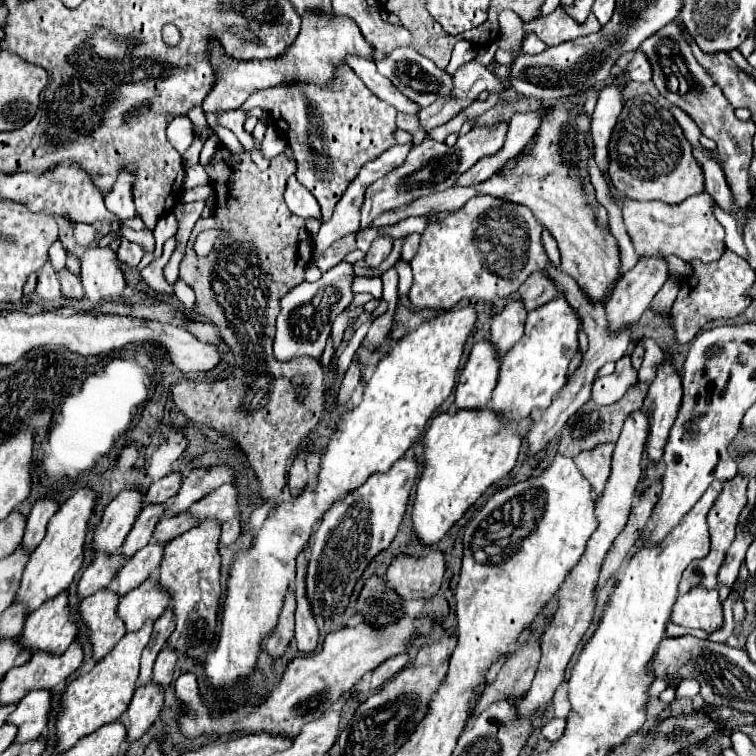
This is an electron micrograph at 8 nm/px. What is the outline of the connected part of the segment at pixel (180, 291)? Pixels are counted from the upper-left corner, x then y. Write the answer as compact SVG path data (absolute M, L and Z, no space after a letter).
M177 282L173 288L175 288L175 296L179 296L181 304L183 304L187 310L191 310L191 308L195 306L195 294L193 294L193 290L187 288L187 284L183 284L183 282Z

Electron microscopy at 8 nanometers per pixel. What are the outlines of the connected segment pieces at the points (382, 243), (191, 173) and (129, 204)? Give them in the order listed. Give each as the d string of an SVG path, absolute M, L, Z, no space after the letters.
M377 238L371 246L371 250L365 254L365 262L367 266L379 266L391 252L391 240L389 238Z
M195 164L191 168L185 170L185 180L183 180L185 188L195 188L195 186L205 186L205 184L211 184L209 182L209 174L205 170L205 166L201 164Z
M119 174L111 194L107 194L105 198L105 206L119 220L131 220L139 216L131 198L131 174Z

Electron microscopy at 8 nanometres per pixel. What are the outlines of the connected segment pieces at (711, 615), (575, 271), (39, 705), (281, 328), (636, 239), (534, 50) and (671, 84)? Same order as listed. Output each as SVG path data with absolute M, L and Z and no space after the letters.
M699 586L679 596L671 612L671 622L715 632L723 624L723 608L717 592Z
M563 100L557 106L543 106L539 110L545 114L541 116L541 126L533 136L533 144L527 152L517 156L517 162L511 168L503 168L481 184L451 186L451 190L419 198L411 202L411 206L395 210L395 214L383 214L383 218L375 220L375 226L397 224L407 216L459 210L469 198L479 194L491 194L525 204L557 240L561 250L561 272L569 274L579 284L591 304L601 304L611 298L613 288L621 278L621 258L617 238L609 230L609 214L605 206L597 202L595 188L589 178L591 150L587 146L587 134L591 118L585 116L583 102L573 104Z
M37 690L27 694L15 708L15 712L9 714L7 722L17 726L15 744L25 744L31 740L37 740L41 732L47 726L51 710L51 692L49 690Z
M341 262L335 268L327 270L317 282L301 282L281 298L281 312L277 316L277 334L273 342L273 352L277 360L291 360L299 356L319 358L323 354L333 320L353 300L351 280L353 280L353 266Z
M695 194L681 204L665 204L665 202L637 202L623 200L623 218L627 224L627 232L633 238L635 252L639 256L651 254L675 254L683 260L701 260L713 262L721 258L725 250L725 228L715 218L715 200L707 194Z
M532 34L527 37L521 47L521 52L528 54L539 54L547 48L546 44L543 43L536 35Z
M667 24L663 30L655 32L647 42L643 42L643 52L647 58L651 58L653 66L653 82L663 98L667 98L671 104L685 110L701 128L701 132L717 142L717 152L723 160L723 170L727 174L727 182L735 194L735 200L739 206L747 206L751 202L751 190L749 190L749 166L753 158L753 122L741 122L733 114L731 102L727 102L723 90L715 84L711 74L695 60L691 54L691 48L687 46L685 38L681 36L681 30L677 24Z

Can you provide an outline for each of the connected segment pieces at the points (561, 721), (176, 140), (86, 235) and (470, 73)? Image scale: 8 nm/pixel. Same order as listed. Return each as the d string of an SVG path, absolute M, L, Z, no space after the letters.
M553 718L551 722L547 722L545 726L543 726L543 736L545 738L549 738L551 742L557 742L563 734L565 734L565 726L567 726L567 720L565 718Z
M187 116L173 118L167 126L167 138L181 154L185 154L187 148L193 144L193 124L191 124L191 120Z
M65 218L65 220L71 224L75 242L77 242L79 246L89 248L89 246L93 246L93 242L97 242L97 240L101 238L101 234L99 234L91 224L81 224L81 222L75 222L75 220L71 220L71 218Z
M475 59L460 66L455 72L455 86L459 86L459 94L467 94L471 102L479 96L479 92L497 92L503 94L507 86L503 80L489 72L486 67L479 64Z

